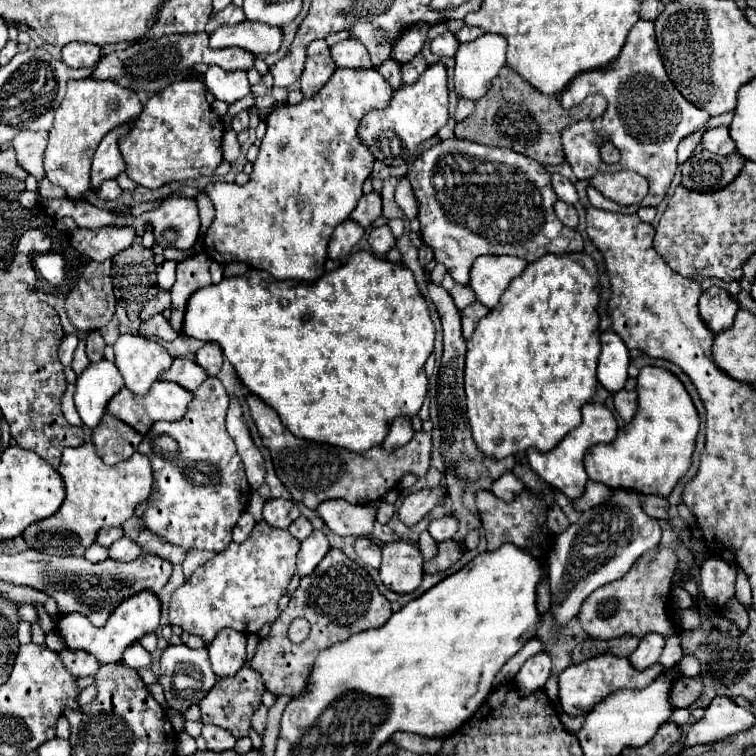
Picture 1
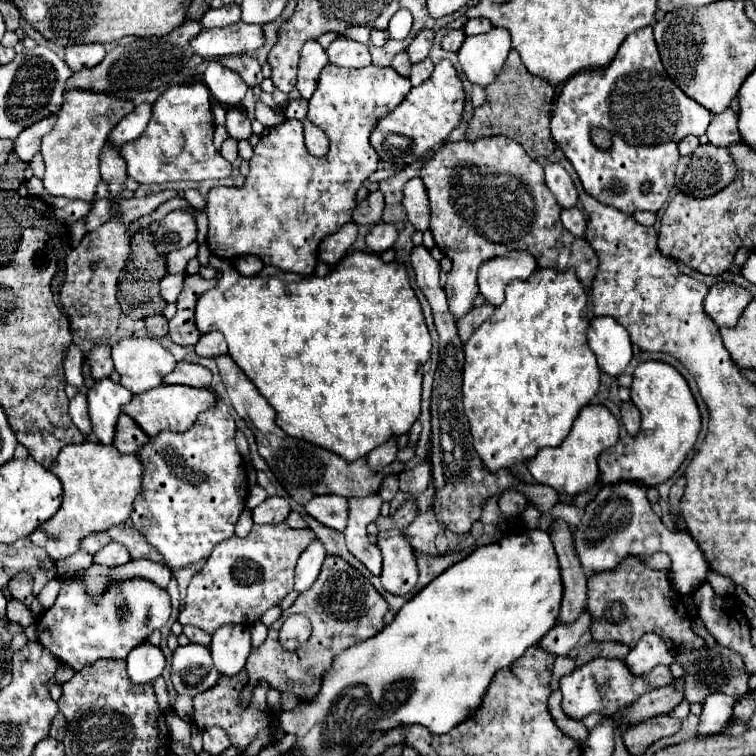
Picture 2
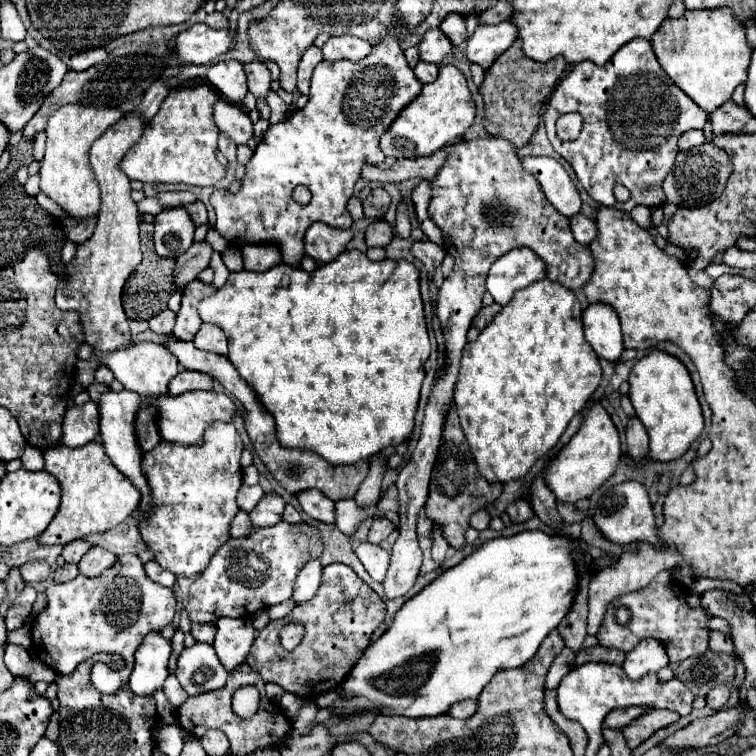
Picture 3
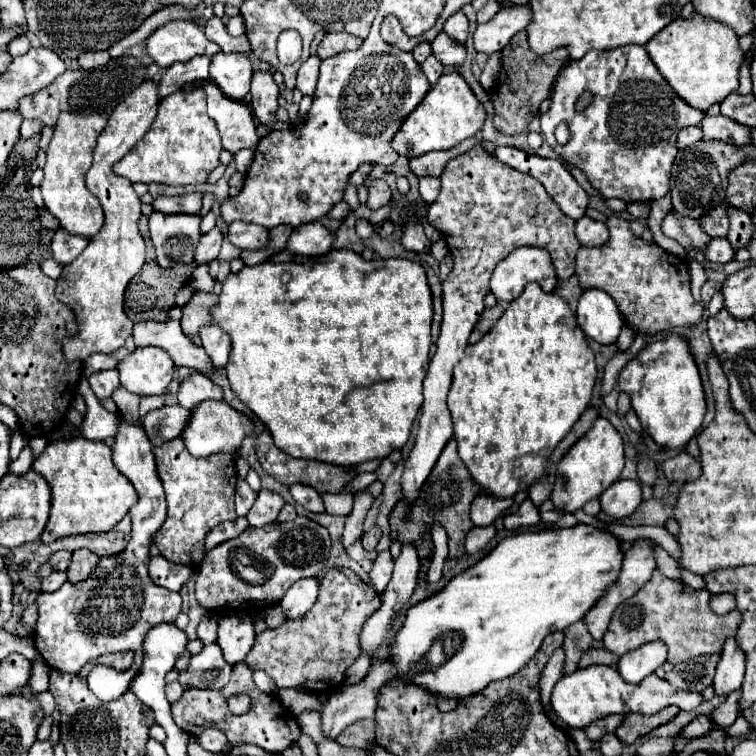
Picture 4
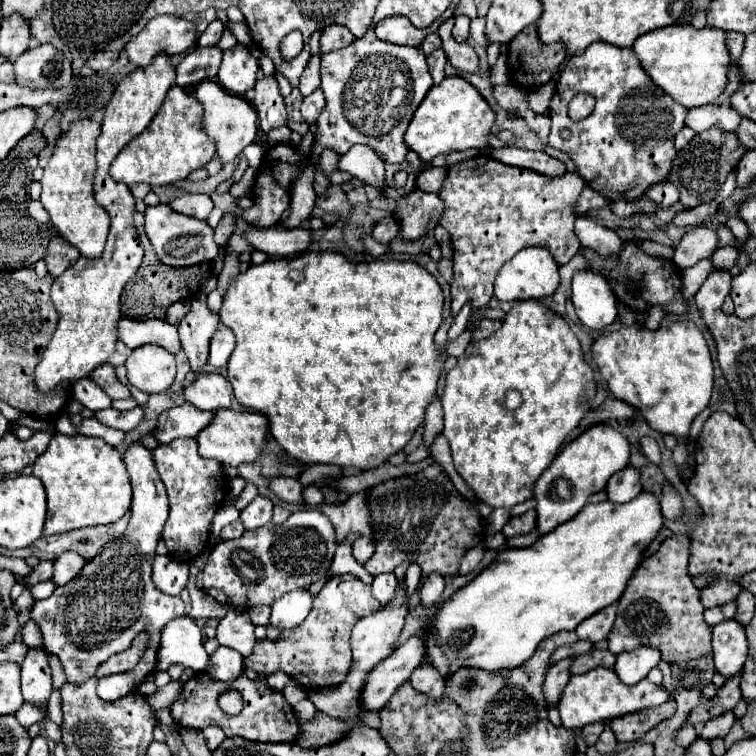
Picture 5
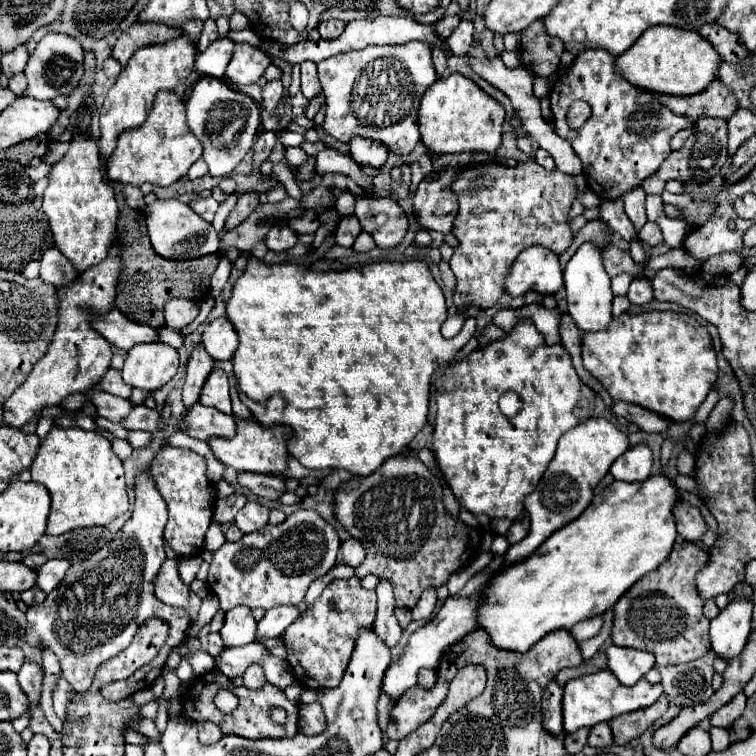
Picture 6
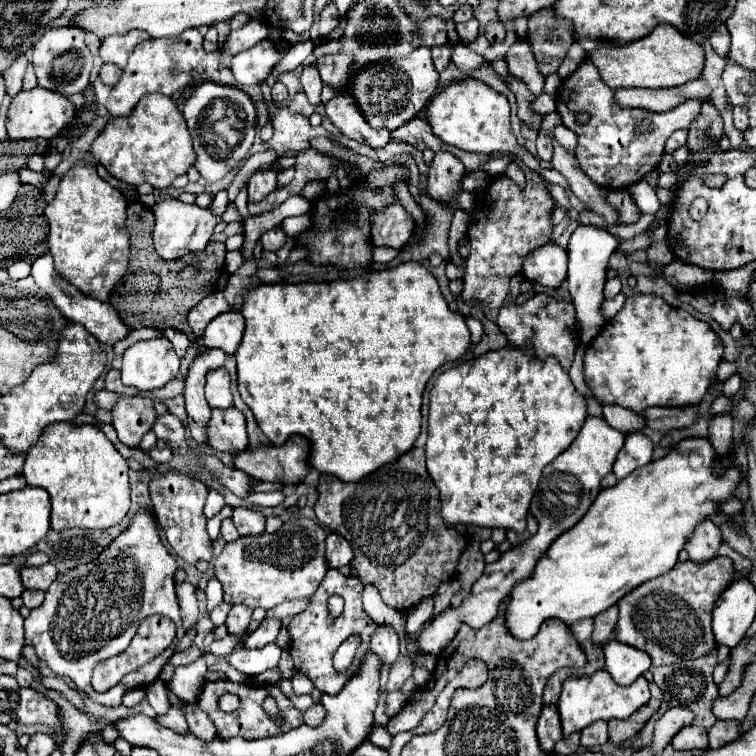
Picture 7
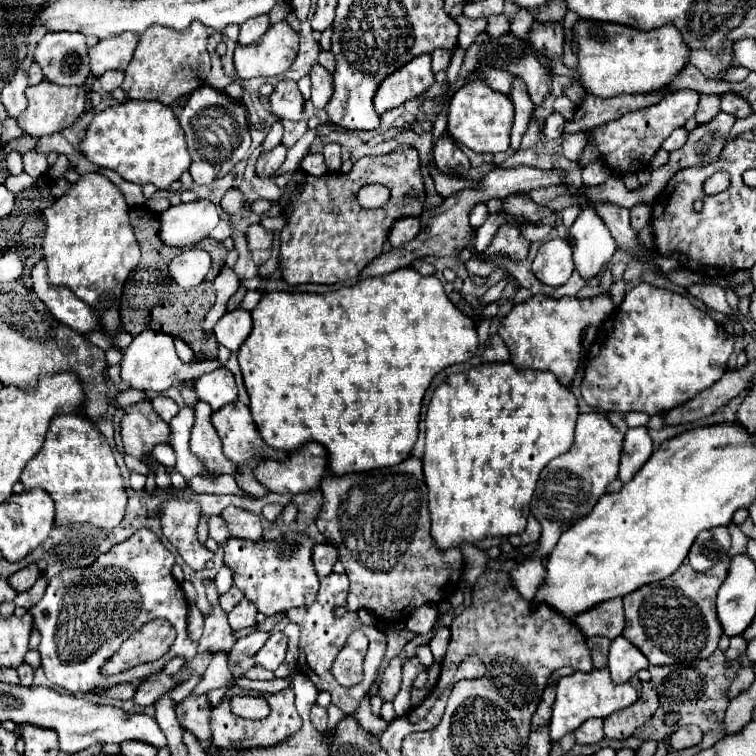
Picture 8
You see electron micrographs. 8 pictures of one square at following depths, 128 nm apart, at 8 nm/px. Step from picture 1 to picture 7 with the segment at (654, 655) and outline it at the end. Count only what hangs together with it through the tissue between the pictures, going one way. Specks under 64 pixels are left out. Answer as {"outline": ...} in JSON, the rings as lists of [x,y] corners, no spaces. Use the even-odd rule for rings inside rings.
{"outline":[[[610,640],[604,646],[604,656],[606,656],[606,670],[618,684],[632,684],[652,666],[648,654],[618,640]]]}

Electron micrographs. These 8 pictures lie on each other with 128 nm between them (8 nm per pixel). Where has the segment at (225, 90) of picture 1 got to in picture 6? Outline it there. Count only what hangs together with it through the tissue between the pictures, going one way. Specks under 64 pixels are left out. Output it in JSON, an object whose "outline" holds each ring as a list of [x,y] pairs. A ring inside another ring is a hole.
{"outline":[[[238,44],[226,68],[226,78],[230,78],[234,84],[254,84],[260,80],[268,66],[270,58],[266,52],[250,44]]]}

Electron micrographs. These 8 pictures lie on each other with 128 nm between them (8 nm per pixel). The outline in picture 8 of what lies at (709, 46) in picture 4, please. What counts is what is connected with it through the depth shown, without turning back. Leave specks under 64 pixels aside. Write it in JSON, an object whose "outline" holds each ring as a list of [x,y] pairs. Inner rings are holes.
{"outline":[[[586,22],[574,26],[574,40],[578,44],[578,74],[588,94],[612,98],[620,94],[642,94],[668,86],[690,58],[690,48],[682,40],[676,26],[666,24],[656,30],[634,30],[620,24]]]}

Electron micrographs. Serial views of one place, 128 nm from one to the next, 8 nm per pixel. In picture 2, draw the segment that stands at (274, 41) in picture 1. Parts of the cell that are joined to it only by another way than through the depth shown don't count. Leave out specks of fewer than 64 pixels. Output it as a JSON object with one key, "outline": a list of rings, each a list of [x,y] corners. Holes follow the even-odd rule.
{"outline":[[[240,20],[232,26],[202,30],[190,44],[202,58],[242,54],[264,46],[264,30],[260,24],[246,24]]]}

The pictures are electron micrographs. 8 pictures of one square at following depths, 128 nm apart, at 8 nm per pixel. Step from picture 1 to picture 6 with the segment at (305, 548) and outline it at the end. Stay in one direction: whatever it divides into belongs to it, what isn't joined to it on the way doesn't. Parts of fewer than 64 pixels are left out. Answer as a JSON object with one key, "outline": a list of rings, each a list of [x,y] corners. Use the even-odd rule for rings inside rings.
{"outline":[[[276,606],[272,610],[266,610],[264,618],[258,622],[258,638],[278,638],[284,634],[284,630],[300,616],[298,606]]]}

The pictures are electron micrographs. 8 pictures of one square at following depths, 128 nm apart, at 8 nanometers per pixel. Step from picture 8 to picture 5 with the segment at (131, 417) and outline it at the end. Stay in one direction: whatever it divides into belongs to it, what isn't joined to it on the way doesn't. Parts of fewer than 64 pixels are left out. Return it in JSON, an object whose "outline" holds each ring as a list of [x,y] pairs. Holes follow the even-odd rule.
{"outline":[[[82,378],[80,382],[74,384],[74,398],[94,412],[112,406],[112,400],[108,398],[108,394],[100,386],[96,386],[90,378]]]}

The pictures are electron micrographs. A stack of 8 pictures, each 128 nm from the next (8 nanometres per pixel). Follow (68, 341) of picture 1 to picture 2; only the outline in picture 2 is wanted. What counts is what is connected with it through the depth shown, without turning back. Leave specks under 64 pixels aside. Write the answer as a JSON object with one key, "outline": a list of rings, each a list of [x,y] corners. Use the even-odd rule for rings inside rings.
{"outline":[[[70,344],[68,350],[64,352],[64,372],[66,372],[66,380],[68,384],[80,388],[84,384],[84,376],[82,376],[82,350],[78,344]]]}

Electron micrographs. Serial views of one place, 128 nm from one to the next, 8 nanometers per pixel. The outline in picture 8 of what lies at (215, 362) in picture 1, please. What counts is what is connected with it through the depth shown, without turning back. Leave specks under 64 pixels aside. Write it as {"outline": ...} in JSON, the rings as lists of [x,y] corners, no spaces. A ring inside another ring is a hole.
{"outline":[[[232,310],[232,312],[226,312],[214,326],[214,336],[216,340],[226,346],[228,350],[236,352],[242,342],[248,338],[252,330],[252,318],[250,318],[250,312],[244,312],[244,310]]]}

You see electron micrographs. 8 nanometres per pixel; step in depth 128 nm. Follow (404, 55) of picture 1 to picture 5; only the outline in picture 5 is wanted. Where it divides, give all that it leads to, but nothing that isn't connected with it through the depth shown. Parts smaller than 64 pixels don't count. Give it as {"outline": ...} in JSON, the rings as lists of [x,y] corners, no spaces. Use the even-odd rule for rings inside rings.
{"outline":[[[452,18],[446,20],[438,30],[440,40],[442,40],[442,50],[444,50],[446,58],[448,58],[448,62],[456,70],[460,70],[460,72],[476,72],[478,70],[478,56],[476,56],[474,48],[468,42],[460,44],[460,42],[456,42],[452,38],[452,22],[454,22]]]}

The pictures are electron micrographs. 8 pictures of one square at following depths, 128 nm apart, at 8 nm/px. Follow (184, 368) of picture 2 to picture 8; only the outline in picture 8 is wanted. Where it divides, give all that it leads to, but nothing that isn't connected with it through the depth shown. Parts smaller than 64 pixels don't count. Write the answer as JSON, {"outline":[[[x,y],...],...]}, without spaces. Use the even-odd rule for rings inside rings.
{"outline":[[[220,366],[210,374],[202,374],[194,382],[200,400],[208,402],[212,410],[218,410],[230,402],[236,402],[236,384],[228,368]]]}

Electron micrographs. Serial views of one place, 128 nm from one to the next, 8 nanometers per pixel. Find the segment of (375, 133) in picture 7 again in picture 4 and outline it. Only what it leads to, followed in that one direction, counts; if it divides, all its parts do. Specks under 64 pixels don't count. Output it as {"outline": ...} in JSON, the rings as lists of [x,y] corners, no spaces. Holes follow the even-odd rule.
{"outline":[[[384,180],[372,182],[370,188],[368,188],[368,192],[370,192],[370,198],[368,198],[366,206],[368,206],[370,210],[378,210],[378,208],[386,206],[386,204],[390,202],[390,198],[392,198],[390,188],[388,188],[388,184],[386,184]]]}

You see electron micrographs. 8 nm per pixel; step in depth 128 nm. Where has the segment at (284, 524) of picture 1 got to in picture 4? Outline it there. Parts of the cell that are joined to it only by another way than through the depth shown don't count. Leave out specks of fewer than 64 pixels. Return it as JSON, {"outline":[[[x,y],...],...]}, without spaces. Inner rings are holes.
{"outline":[[[260,490],[260,494],[246,518],[248,518],[250,526],[266,526],[266,524],[276,522],[282,506],[284,506],[282,496],[278,496],[272,490]]]}

